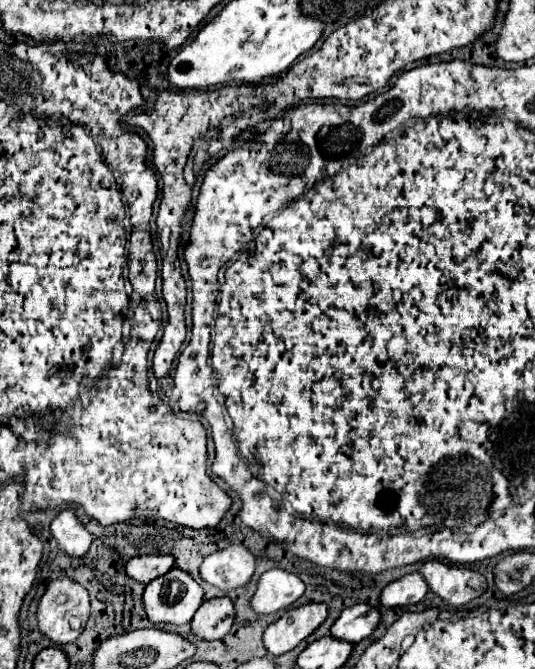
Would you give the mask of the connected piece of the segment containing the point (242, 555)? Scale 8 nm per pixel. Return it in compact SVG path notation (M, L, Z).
M230 545L222 551L216 551L200 565L200 577L222 591L244 587L252 573L254 555L242 545Z

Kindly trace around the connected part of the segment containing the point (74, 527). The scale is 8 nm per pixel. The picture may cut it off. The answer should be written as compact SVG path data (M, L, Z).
M70 509L62 511L52 521L50 533L58 541L58 547L66 551L66 555L70 557L82 557L92 545L92 535L84 529L84 525L78 521L74 511Z

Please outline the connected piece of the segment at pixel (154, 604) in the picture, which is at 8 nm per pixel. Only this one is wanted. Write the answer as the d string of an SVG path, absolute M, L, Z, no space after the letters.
M172 567L146 585L142 603L150 623L186 625L202 605L202 587L182 569Z

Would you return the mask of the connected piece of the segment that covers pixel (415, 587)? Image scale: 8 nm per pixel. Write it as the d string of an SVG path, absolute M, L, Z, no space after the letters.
M410 573L410 575L404 575L402 579L388 583L388 587L384 587L384 591L380 593L380 605L390 609L412 605L412 603L418 603L426 595L426 591L428 591L428 585L422 579L422 575Z

